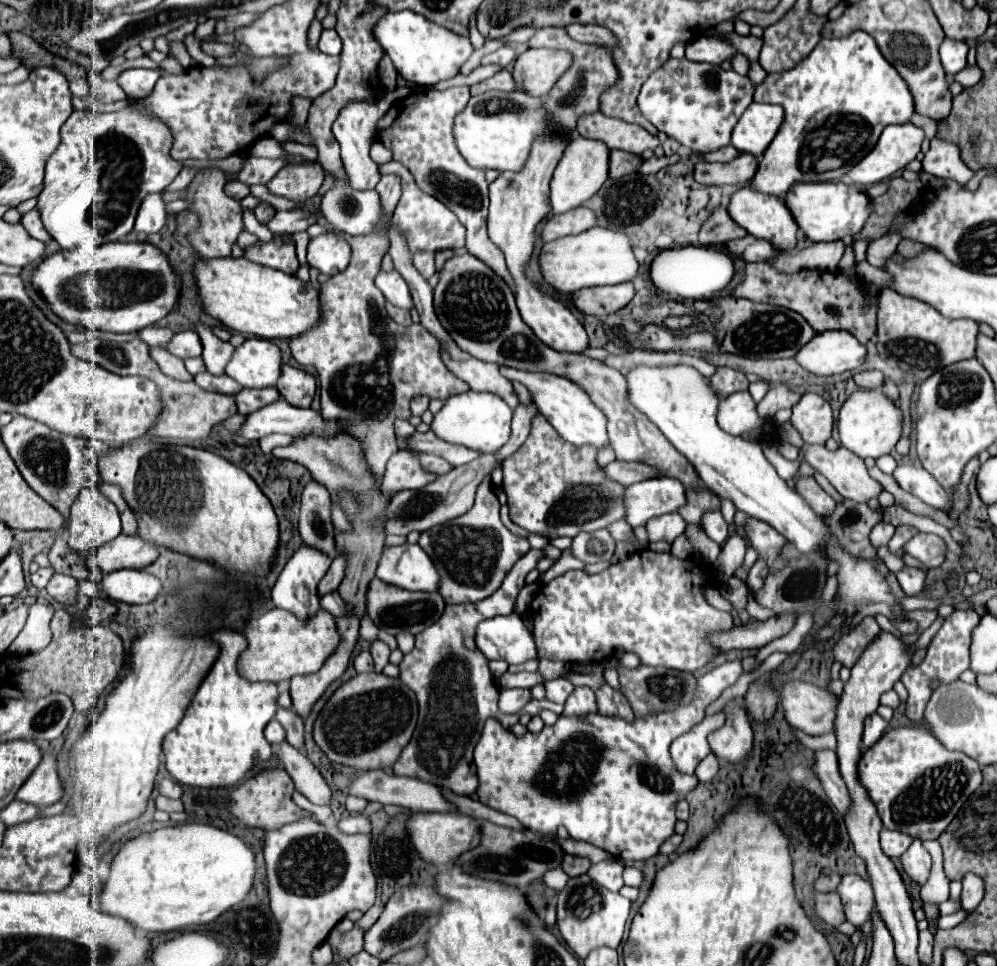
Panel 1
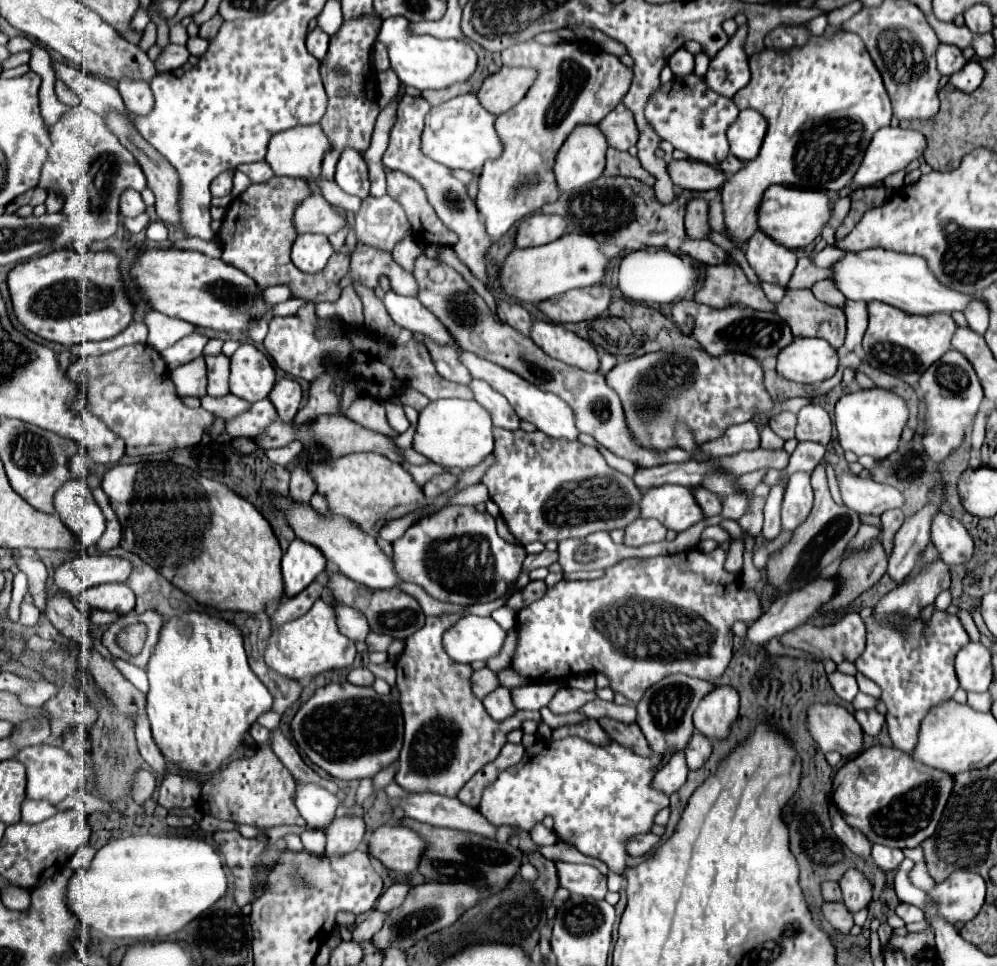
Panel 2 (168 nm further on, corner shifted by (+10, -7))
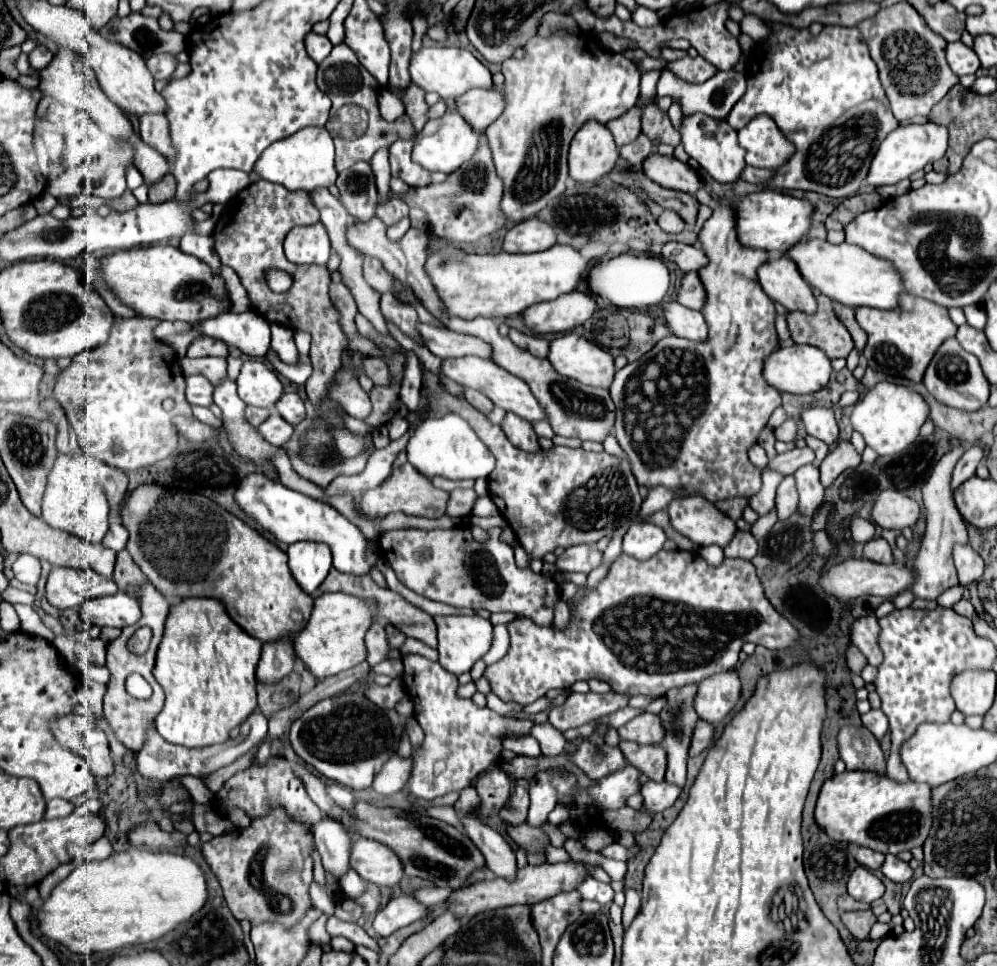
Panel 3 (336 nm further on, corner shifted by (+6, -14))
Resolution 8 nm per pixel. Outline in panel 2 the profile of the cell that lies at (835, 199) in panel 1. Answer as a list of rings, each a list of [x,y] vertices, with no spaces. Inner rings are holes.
[[[772,185],[762,195],[762,203],[758,207],[758,227],[776,243],[786,245],[788,249],[800,249],[810,245],[816,235],[822,233],[822,227],[830,215],[832,205],[822,191],[802,191],[786,185]]]

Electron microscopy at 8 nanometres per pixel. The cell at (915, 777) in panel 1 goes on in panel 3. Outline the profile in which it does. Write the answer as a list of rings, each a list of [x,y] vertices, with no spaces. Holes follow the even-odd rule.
[[[854,770],[834,774],[824,782],[816,812],[816,822],[826,830],[832,840],[854,842],[878,850],[882,854],[900,854],[922,846],[932,828],[932,788],[928,784],[896,782],[888,774]]]

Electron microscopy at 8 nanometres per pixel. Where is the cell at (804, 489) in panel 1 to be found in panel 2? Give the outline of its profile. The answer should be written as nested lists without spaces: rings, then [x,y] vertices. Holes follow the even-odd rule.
[[[794,473],[788,481],[782,503],[782,529],[796,529],[812,511],[810,473]]]

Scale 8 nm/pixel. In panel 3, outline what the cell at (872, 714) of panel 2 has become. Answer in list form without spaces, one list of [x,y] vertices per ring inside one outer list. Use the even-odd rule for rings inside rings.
[[[870,710],[862,714],[862,724],[880,740],[888,732],[888,718],[882,710]]]

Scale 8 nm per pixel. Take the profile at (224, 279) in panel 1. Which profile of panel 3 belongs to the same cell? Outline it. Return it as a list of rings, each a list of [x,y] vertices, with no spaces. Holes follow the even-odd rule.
[[[156,244],[148,248],[132,248],[108,254],[102,258],[98,272],[126,306],[136,310],[136,314],[148,318],[198,324],[202,320],[230,312],[232,306],[224,278],[210,270],[208,264],[190,254],[184,254],[180,248],[174,248],[170,244]]]

